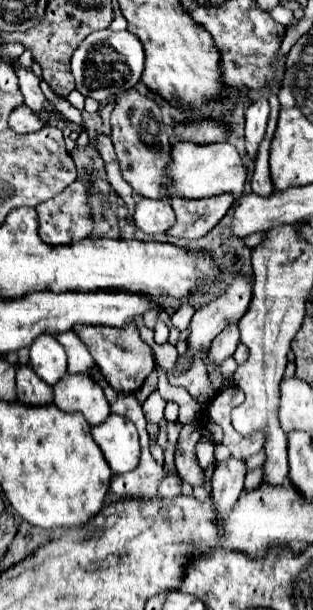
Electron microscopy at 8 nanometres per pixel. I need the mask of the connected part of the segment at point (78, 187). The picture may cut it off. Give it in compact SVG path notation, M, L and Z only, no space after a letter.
M87 176L77 178L71 186L67 186L67 190L39 204L37 214L39 214L39 236L45 244L51 244L51 246L73 244L89 238L93 230L93 222L91 222L91 210L87 206Z

